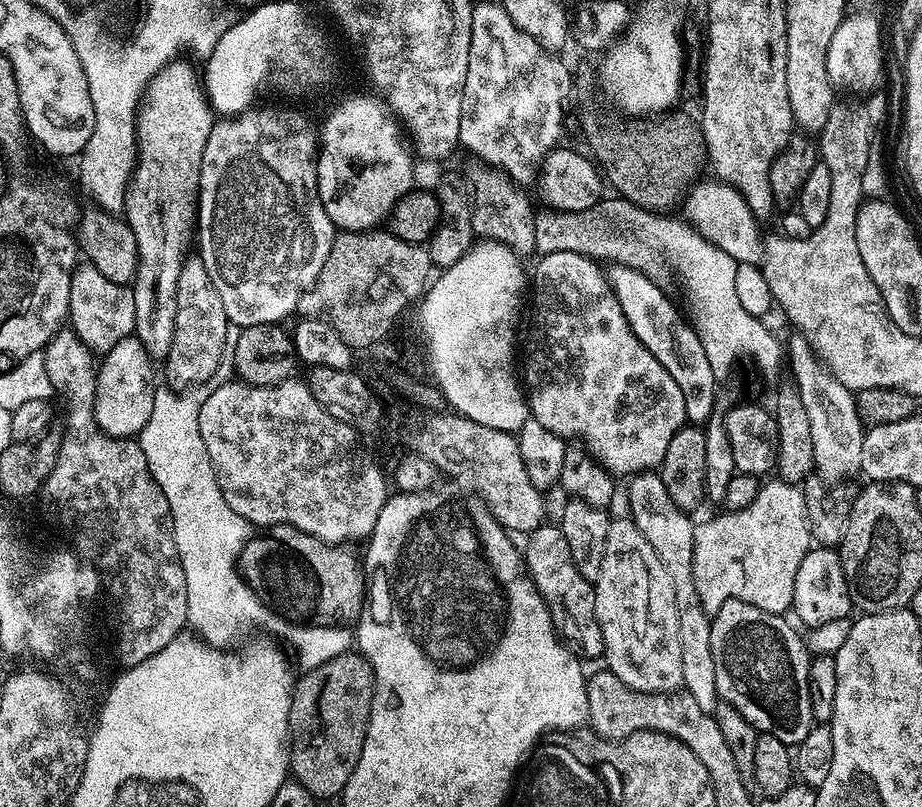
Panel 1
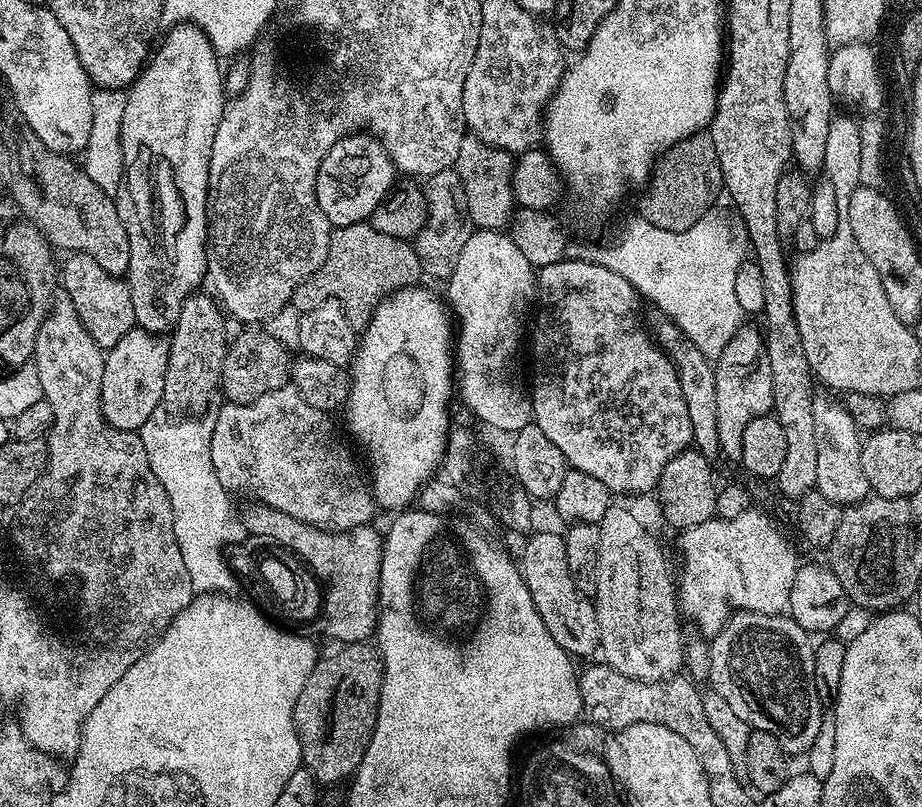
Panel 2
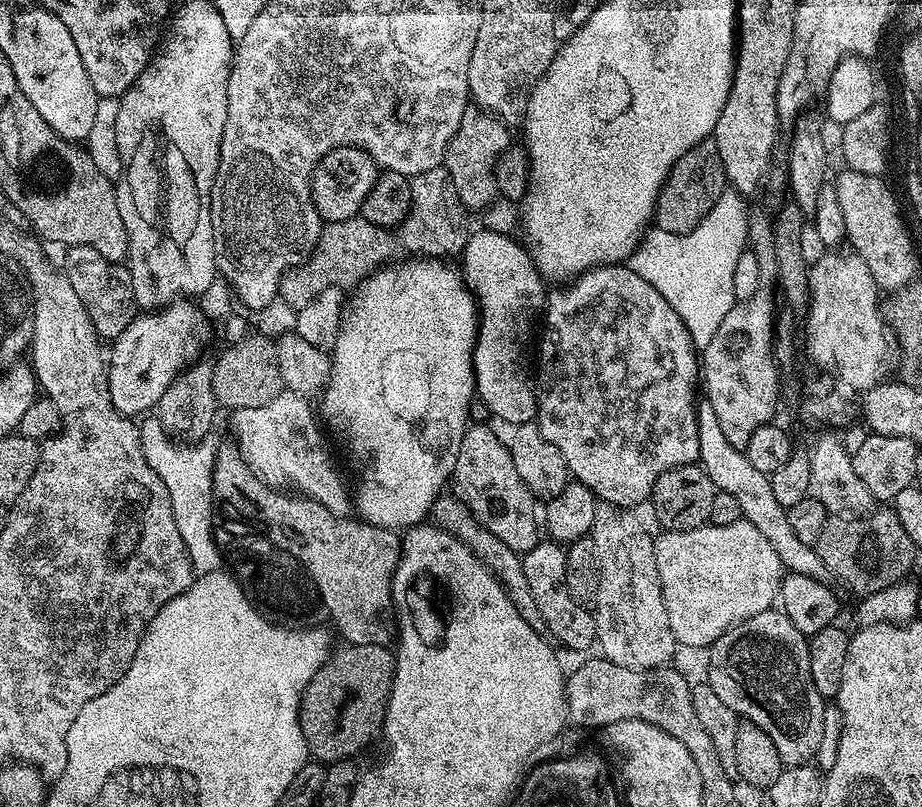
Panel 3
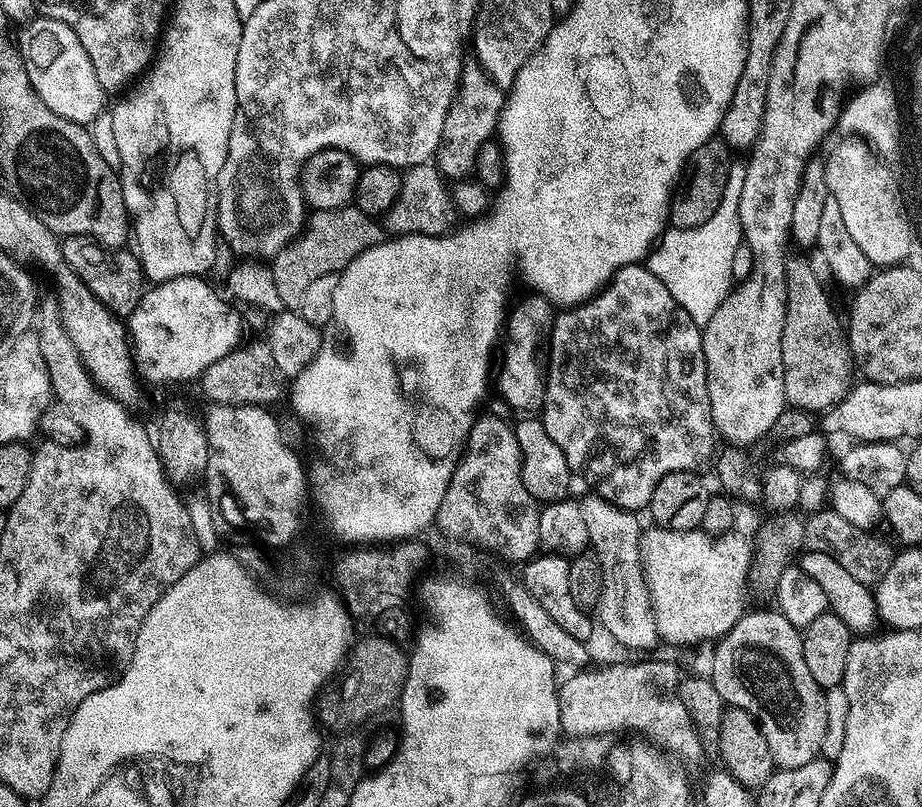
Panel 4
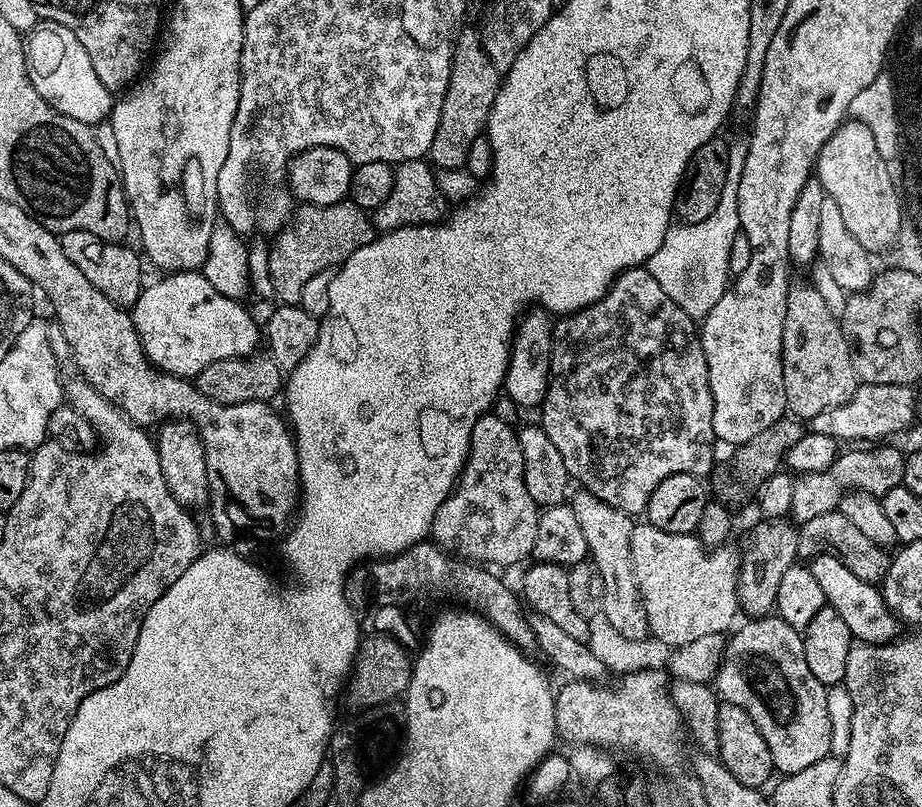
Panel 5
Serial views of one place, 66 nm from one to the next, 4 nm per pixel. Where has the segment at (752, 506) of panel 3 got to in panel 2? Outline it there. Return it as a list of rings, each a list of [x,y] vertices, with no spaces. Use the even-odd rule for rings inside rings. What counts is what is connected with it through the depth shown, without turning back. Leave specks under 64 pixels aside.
[[[660,318],[652,334],[657,344],[668,354],[675,366],[682,386],[682,398],[686,398],[686,414],[692,423],[692,444],[696,451],[709,458],[721,455],[718,442],[718,389],[714,386],[716,372],[710,359],[702,354],[698,346],[682,333],[681,328],[667,318]]]

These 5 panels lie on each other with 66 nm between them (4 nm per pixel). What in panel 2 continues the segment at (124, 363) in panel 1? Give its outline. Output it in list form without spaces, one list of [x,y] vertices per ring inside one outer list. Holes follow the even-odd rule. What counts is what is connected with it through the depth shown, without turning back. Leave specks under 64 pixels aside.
[[[131,328],[114,347],[107,349],[102,370],[102,410],[111,428],[123,432],[136,432],[146,422],[146,418],[150,418],[150,414],[154,414],[154,410],[161,407],[165,399],[164,379],[167,365],[168,340],[144,328]]]

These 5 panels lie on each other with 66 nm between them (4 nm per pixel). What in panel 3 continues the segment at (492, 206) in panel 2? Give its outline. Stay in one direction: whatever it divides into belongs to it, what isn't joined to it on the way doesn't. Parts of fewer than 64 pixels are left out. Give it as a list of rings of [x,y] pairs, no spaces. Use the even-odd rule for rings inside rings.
[[[473,114],[465,115],[464,122],[448,144],[448,155],[444,157],[443,167],[447,168],[450,178],[454,178],[454,190],[462,198],[464,207],[469,210],[483,210],[497,199],[496,191],[496,157],[509,147],[510,140],[504,137],[505,129],[495,119],[484,118],[481,122]],[[480,124],[480,133],[476,127]],[[500,128],[501,129],[500,129]]]

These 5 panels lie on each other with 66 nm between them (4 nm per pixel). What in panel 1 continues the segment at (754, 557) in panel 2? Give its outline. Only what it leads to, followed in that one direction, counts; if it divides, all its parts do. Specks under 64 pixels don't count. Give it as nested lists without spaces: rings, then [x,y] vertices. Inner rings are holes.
[[[773,478],[761,487],[758,498],[754,498],[750,506],[721,513],[713,520],[699,521],[694,534],[694,582],[705,612],[715,614],[722,602],[741,600],[750,606],[758,606],[763,612],[787,613],[794,598],[794,574],[798,574],[802,558],[814,544],[808,530],[803,491],[797,485]]]

